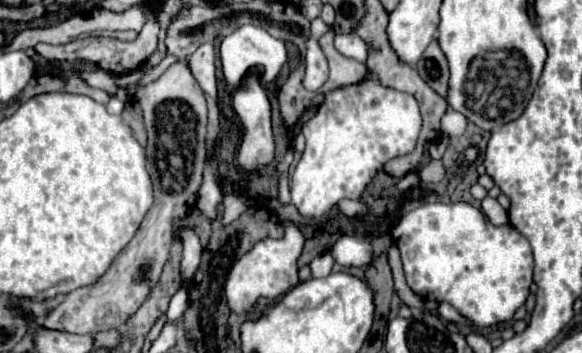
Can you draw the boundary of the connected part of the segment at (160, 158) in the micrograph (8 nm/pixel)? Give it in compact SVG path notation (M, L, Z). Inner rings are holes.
M172 64L156 82L140 88L134 96L144 112L148 132L146 162L152 178L154 204L142 220L136 236L114 258L112 266L92 286L70 292L40 324L48 330L72 334L96 334L110 328L120 328L142 306L150 288L158 282L164 264L170 258L174 242L174 220L184 218L196 206L196 192L202 184L204 168L204 138L206 138L206 100L198 82L186 64Z

